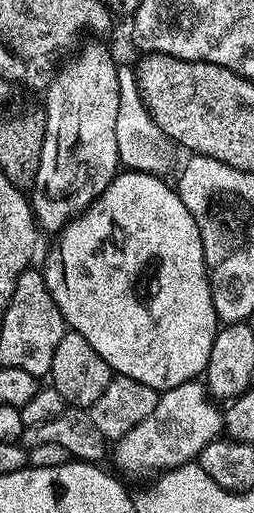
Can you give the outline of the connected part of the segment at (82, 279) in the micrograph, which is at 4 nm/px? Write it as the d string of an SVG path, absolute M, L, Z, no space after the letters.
M120 170L114 181L88 207L63 224L57 235L59 240L48 253L47 260L41 264L41 270L45 285L49 293L53 293L53 301L57 301L57 309L61 309L68 328L81 333L81 337L85 337L85 341L89 341L89 345L93 345L93 349L97 349L97 353L105 357L115 375L133 377L133 381L141 381L141 385L149 385L153 390L162 393L182 383L198 380L206 372L209 353L213 349L215 333L221 322L215 313L213 297L210 295L211 277L203 255L203 239L198 221L193 213L189 213L189 209L185 209L185 201L181 201L176 188L171 183L158 179L159 177L150 171Z

